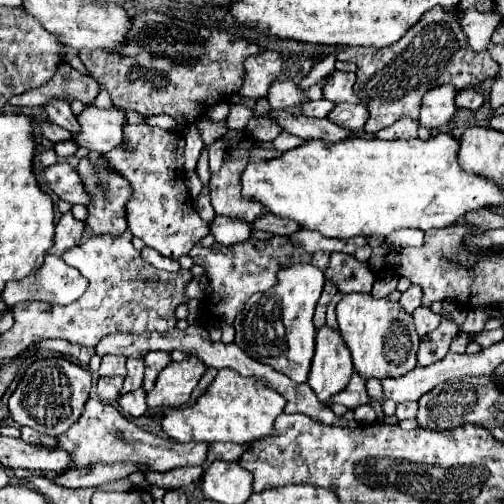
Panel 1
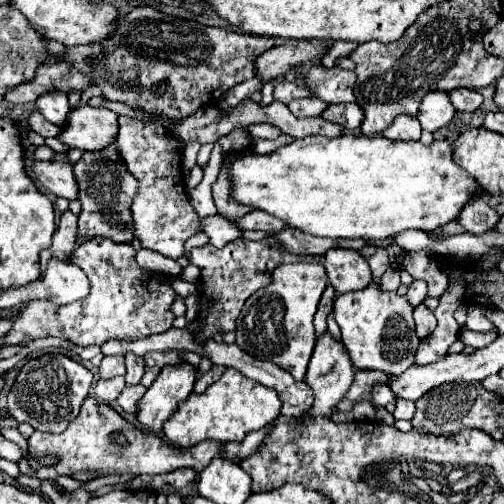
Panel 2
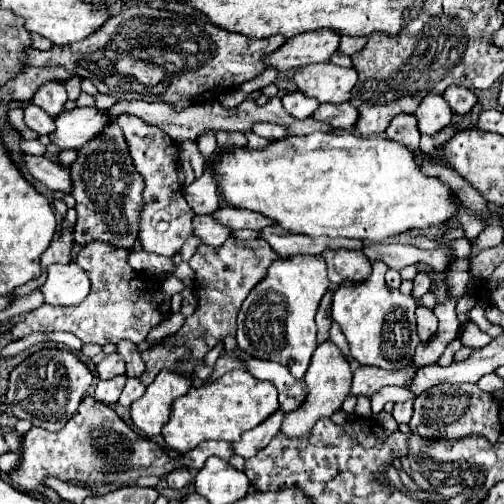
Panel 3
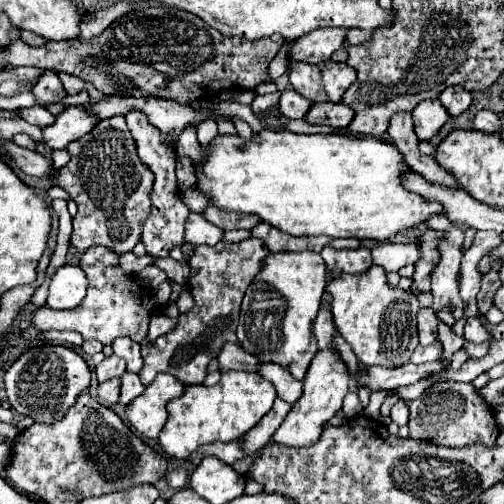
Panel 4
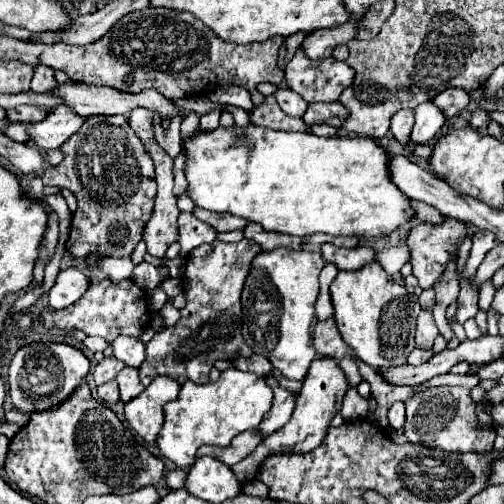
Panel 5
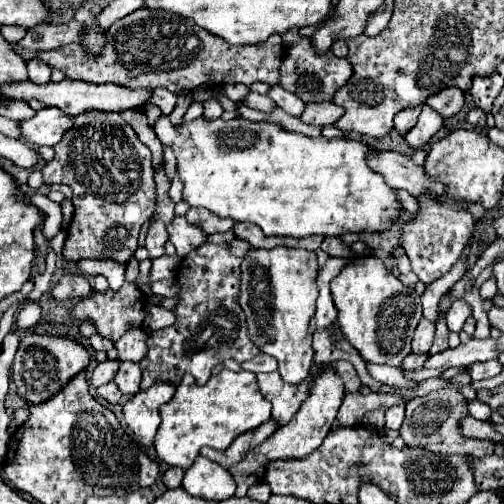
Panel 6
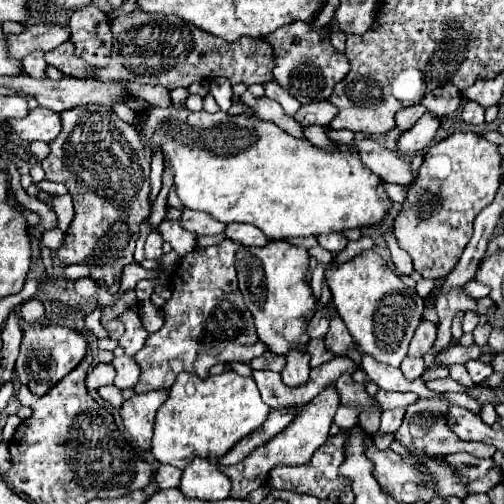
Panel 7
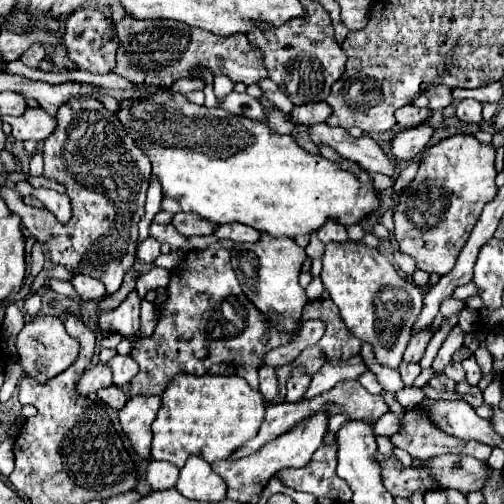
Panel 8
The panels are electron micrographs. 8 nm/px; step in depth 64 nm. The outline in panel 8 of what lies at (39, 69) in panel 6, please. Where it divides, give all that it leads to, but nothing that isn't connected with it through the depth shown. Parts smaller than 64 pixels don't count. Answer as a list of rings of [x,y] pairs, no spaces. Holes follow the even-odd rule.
[[[36,44],[36,46],[32,46],[28,52],[24,52],[24,56],[20,58],[26,66],[30,66],[30,68],[38,68],[40,66],[40,62],[46,58],[46,52],[44,52],[44,46],[40,46],[40,44]]]

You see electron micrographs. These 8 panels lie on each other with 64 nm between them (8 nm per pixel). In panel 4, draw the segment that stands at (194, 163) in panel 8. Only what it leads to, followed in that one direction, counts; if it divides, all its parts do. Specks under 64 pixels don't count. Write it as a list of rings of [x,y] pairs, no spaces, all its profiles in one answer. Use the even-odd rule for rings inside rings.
[[[264,130],[264,132],[256,134],[254,142],[244,140],[242,136],[216,136],[214,144],[204,150],[204,160],[202,160],[200,166],[196,166],[196,176],[198,176],[200,190],[206,192],[212,198],[212,206],[260,216],[262,222],[272,224],[274,228],[280,228],[282,232],[288,232],[292,236],[326,234],[330,238],[358,238],[358,240],[380,240],[380,242],[384,242],[384,240],[392,238],[394,234],[398,234],[404,228],[410,228],[410,226],[416,226],[420,222],[426,222],[434,214],[444,214],[444,208],[442,208],[440,202],[426,200],[420,194],[414,194],[414,192],[404,188],[402,176],[408,170],[410,170],[410,166],[406,164],[406,160],[400,154],[400,150],[396,146],[384,142],[384,140],[378,140],[378,138],[356,138],[356,136],[346,136],[346,134],[344,136],[340,136],[340,134],[292,134],[292,132]]]

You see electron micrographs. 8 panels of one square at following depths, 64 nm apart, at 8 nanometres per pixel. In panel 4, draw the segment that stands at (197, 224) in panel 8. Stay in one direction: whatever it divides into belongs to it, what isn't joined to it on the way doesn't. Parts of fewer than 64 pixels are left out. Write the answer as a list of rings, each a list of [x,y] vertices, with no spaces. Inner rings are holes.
[[[206,208],[204,218],[210,220],[212,224],[224,228],[224,230],[236,230],[236,228],[254,228],[258,226],[262,220],[258,216],[248,216],[242,212],[228,212],[228,210],[220,210],[220,208]]]

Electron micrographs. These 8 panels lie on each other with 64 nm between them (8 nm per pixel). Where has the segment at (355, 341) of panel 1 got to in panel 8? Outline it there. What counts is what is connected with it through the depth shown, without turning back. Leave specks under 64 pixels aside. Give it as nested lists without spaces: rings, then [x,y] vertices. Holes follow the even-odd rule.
[[[356,242],[328,244],[324,252],[322,282],[340,308],[340,316],[348,330],[362,342],[368,342],[380,364],[398,368],[402,354],[412,336],[412,326],[422,310],[422,292],[412,282],[404,280],[392,262],[376,248]]]

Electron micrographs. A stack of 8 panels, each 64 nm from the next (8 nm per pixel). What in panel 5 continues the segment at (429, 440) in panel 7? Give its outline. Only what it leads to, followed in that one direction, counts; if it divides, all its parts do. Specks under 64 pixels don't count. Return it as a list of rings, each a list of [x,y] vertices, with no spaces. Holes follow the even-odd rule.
[[[438,386],[428,388],[406,402],[406,438],[446,452],[490,452],[494,446],[494,426],[482,424],[476,418],[476,402],[470,398],[470,388]]]

